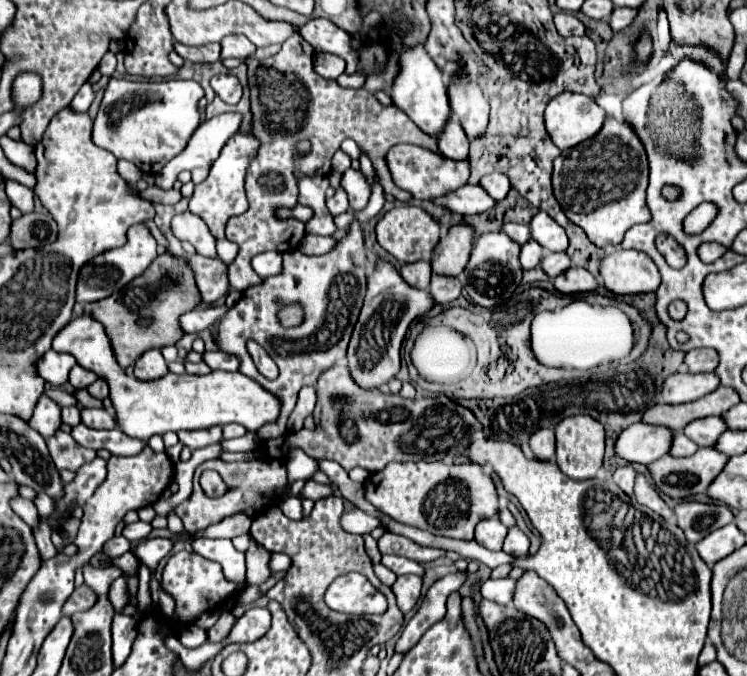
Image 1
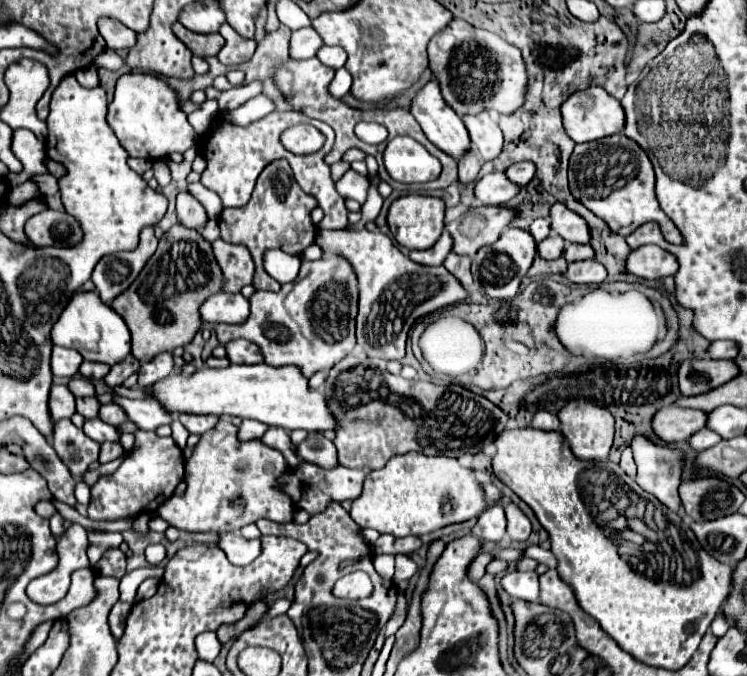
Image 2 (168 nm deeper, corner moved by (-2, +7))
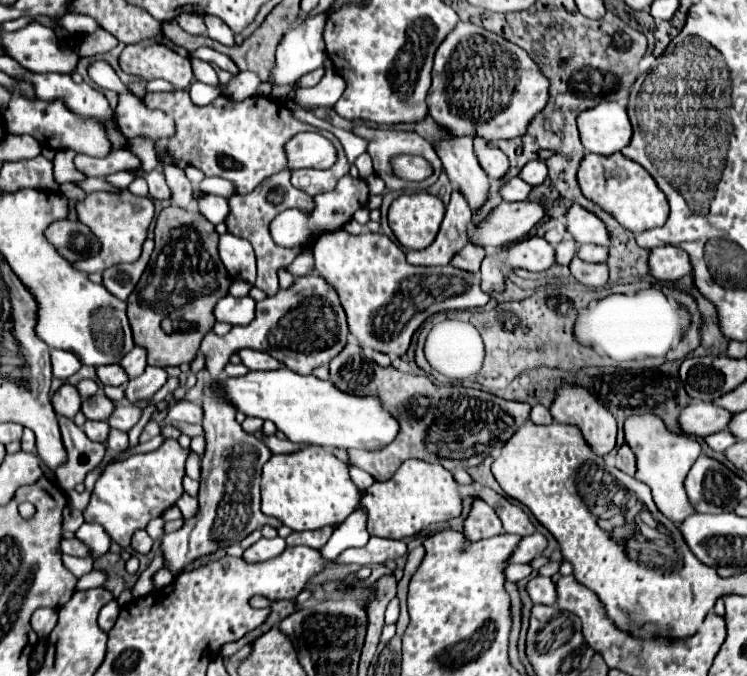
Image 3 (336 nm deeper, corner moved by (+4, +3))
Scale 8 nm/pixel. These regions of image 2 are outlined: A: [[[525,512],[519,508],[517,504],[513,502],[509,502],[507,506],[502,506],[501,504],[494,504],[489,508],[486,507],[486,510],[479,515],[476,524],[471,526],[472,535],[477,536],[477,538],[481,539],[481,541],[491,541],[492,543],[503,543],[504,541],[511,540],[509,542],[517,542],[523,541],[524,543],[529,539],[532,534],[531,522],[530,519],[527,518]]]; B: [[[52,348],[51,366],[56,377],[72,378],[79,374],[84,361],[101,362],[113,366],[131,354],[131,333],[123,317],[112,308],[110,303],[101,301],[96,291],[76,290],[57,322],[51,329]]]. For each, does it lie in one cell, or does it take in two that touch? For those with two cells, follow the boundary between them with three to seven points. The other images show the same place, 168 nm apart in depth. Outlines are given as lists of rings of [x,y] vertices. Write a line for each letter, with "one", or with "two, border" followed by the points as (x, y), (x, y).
A: two, border (504, 507), (505, 534), (507, 537)
B: two, border (54, 345), (76, 349), (84, 360)

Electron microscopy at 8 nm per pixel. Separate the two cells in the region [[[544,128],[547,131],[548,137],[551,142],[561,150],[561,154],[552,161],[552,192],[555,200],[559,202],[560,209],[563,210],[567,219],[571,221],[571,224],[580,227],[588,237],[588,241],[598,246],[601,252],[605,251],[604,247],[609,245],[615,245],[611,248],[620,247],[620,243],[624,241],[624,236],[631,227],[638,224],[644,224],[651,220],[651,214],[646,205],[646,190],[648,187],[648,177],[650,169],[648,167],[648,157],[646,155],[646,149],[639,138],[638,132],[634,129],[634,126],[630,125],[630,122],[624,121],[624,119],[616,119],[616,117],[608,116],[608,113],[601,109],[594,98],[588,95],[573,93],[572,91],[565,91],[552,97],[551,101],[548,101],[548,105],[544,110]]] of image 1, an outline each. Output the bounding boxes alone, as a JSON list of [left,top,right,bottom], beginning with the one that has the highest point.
[[544,91,608,150],[552,116,651,252]]

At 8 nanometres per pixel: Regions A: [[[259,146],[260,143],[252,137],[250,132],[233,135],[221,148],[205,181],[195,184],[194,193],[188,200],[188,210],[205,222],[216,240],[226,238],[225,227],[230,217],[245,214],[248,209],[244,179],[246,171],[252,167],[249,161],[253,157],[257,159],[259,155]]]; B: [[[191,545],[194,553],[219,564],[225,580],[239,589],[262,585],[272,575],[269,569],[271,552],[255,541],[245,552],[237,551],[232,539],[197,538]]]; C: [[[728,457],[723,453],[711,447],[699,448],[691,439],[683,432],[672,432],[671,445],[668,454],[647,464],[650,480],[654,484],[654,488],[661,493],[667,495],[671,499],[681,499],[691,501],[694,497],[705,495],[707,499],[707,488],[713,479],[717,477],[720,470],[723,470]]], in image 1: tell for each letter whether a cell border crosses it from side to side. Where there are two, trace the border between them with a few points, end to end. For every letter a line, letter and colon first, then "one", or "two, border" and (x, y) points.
A: one
B: two, border (244, 552), (244, 579), (248, 585)
C: two, border (699, 449), (689, 456), (683, 457), (667, 454)

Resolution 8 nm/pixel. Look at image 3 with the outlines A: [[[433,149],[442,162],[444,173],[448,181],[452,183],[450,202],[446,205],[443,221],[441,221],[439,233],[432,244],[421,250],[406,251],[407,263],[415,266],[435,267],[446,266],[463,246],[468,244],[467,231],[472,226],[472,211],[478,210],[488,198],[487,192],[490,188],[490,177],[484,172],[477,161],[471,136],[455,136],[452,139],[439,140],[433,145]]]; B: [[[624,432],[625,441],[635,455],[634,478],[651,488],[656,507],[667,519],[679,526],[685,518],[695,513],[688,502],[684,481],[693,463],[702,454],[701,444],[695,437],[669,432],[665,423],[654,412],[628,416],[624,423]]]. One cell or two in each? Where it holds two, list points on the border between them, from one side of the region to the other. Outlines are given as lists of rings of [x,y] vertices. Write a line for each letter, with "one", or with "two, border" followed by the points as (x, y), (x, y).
A: two, border (453, 188), (456, 187), (459, 190), (472, 210)
B: one

